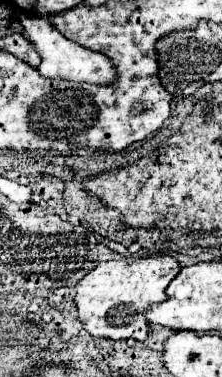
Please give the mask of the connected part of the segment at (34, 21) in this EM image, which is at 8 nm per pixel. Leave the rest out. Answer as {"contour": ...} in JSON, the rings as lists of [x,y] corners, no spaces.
{"contour":[[[27,16],[21,20],[21,25],[28,39],[36,45],[36,51],[42,55],[42,63],[38,67],[38,73],[42,77],[60,77],[70,81],[82,81],[82,83],[94,83],[94,85],[114,85],[116,83],[116,69],[114,63],[102,55],[100,51],[90,51],[70,39],[66,39],[60,31],[56,31],[50,23],[42,21],[38,16]]]}

